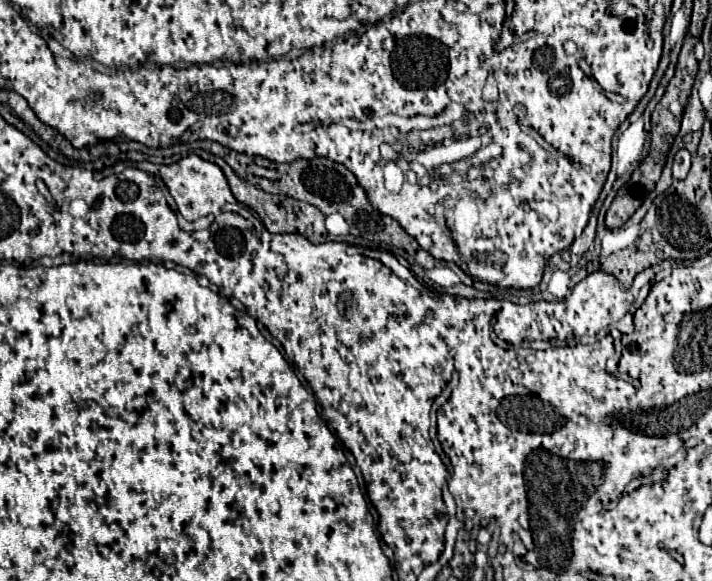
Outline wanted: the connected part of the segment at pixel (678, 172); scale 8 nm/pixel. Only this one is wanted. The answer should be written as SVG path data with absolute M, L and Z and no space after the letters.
M680 149L674 157L674 165L672 165L672 177L674 179L684 179L690 171L690 153L686 149Z

